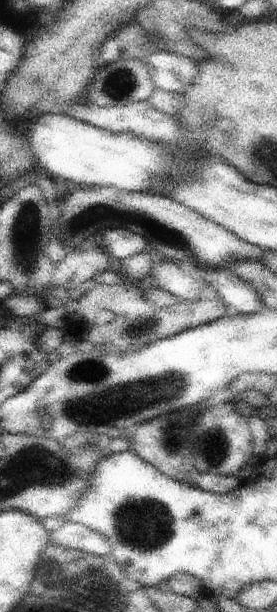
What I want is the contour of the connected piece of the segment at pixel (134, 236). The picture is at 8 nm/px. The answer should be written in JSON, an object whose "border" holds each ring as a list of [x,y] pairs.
{"border":[[[111,228],[105,232],[102,245],[111,258],[127,259],[150,247],[143,236],[125,228]]]}

